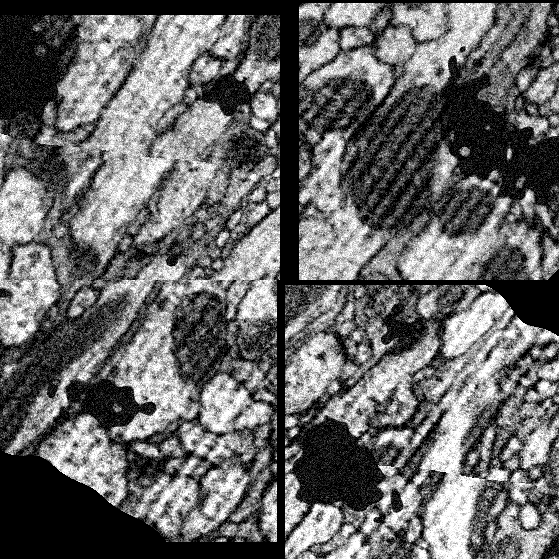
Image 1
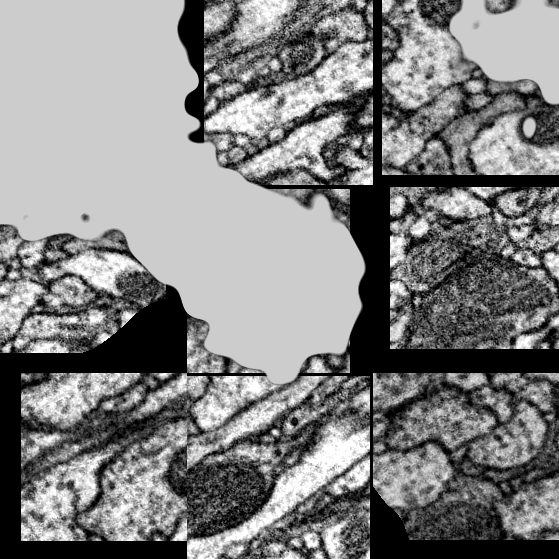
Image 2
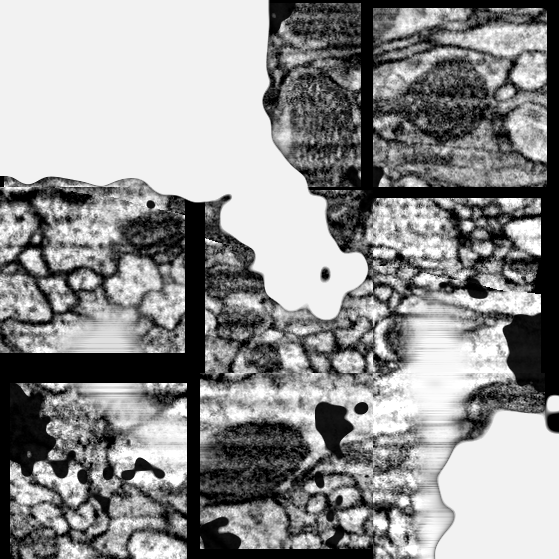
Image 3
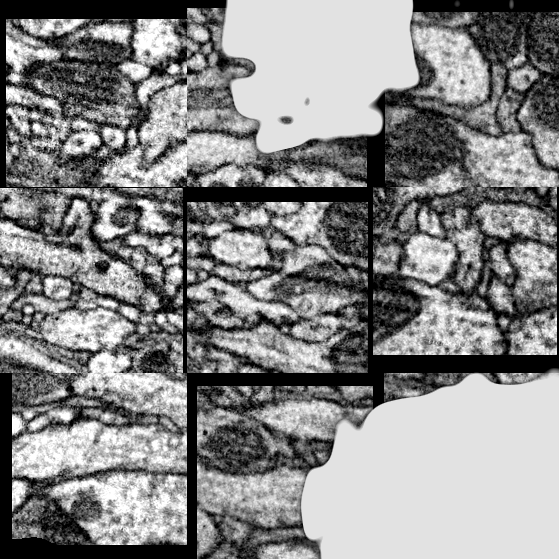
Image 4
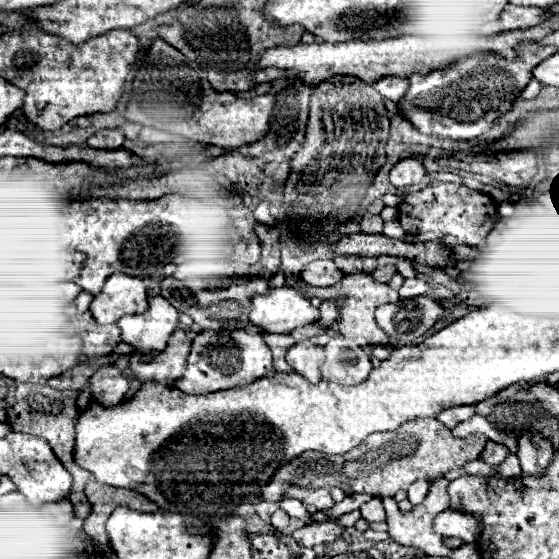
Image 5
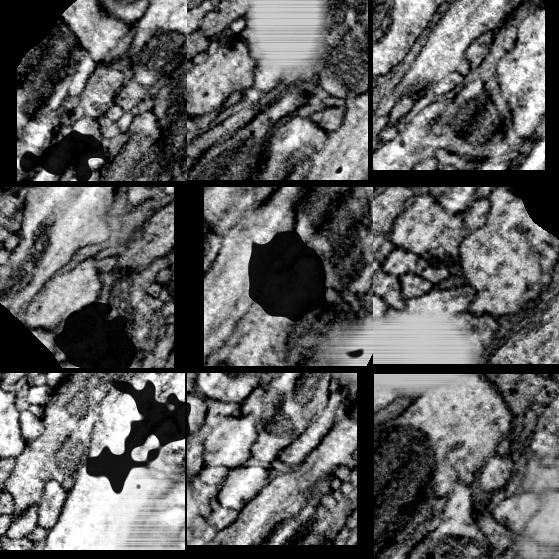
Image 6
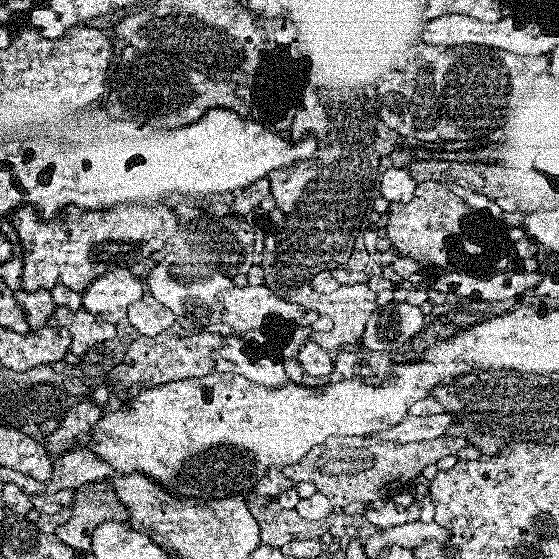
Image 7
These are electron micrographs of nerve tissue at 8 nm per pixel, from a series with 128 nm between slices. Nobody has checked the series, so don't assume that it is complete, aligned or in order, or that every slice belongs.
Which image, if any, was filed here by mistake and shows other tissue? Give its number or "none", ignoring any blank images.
none

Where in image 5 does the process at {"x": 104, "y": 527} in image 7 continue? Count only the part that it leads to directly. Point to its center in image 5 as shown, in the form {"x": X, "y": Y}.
{"x": 148, "y": 543}

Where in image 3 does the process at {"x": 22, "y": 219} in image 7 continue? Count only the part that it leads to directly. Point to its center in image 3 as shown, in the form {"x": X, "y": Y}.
{"x": 94, "y": 235}

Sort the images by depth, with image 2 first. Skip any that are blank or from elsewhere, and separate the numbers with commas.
2, 4, 1, 6, 5, 3, 7

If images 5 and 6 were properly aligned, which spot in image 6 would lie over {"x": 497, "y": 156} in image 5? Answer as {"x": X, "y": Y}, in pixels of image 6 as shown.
{"x": 222, "y": 145}

